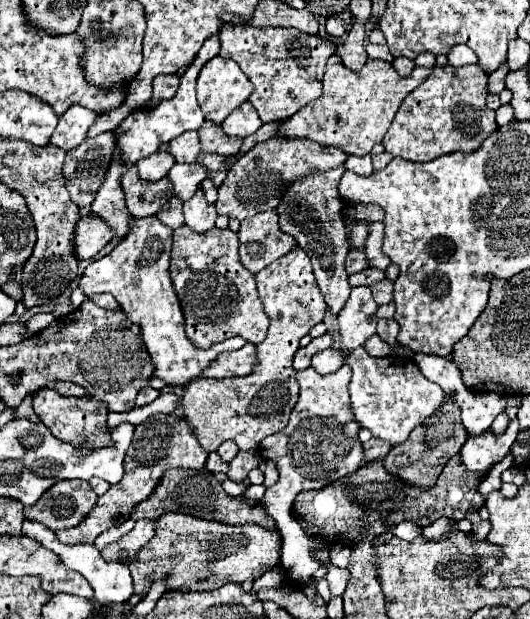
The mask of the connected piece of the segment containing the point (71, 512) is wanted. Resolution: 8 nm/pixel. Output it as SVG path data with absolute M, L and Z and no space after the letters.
M62 480L42 494L34 506L24 508L24 518L36 520L50 530L78 526L96 506L98 496L82 480Z

